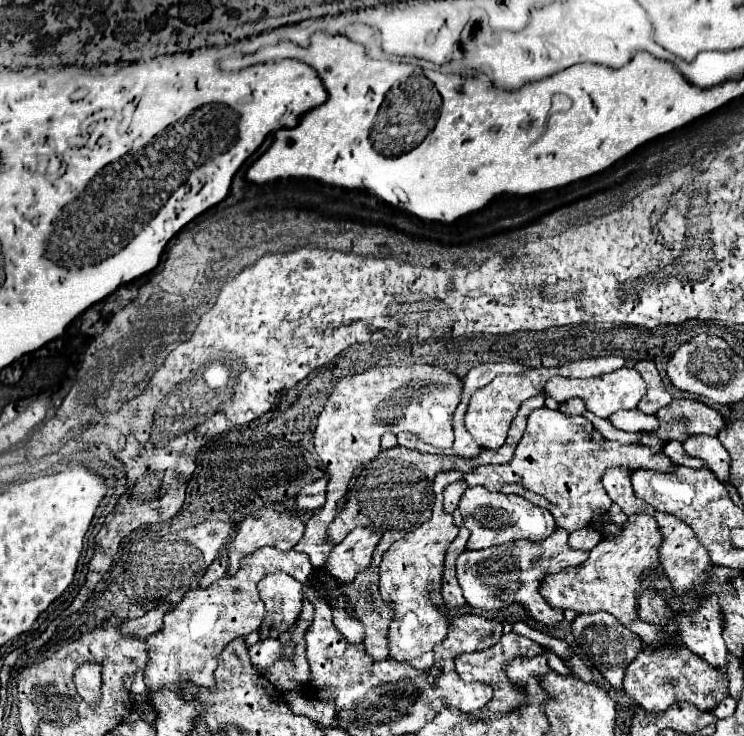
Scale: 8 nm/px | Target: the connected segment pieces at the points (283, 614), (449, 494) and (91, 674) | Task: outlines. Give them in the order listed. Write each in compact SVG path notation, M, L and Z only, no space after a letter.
M286 572L268 574L258 582L258 592L266 606L266 616L258 628L262 640L278 638L294 624L302 608L302 586L302 582Z
M458 480L445 488L443 492L445 512L452 514L457 509L460 498L467 487L463 480Z
M84 664L74 672L78 694L86 702L96 702L100 696L100 664Z

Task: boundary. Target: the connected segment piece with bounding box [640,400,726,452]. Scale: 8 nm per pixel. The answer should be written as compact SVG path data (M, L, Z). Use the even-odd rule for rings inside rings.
M672 400L668 406L658 410L660 428L652 436L642 436L642 444L660 452L662 444L668 440L682 442L690 434L716 436L724 428L726 420L714 408L698 400Z

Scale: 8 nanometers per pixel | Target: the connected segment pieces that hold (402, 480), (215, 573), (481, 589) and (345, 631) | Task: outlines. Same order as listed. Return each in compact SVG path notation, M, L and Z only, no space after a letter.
M544 394L528 398L518 414L516 414L516 422L512 422L508 438L504 442L504 446L500 450L482 450L476 458L464 458L464 456L440 456L440 454L420 454L402 446L390 448L390 450L382 450L378 454L378 458L374 458L372 462L368 462L364 466L364 470L360 472L360 476L356 478L354 486L350 488L348 500L342 508L342 512L334 518L334 522L328 526L328 538L332 544L344 540L356 526L370 526L372 530L378 530L378 534L382 534L382 538L402 538L404 534L408 534L412 528L420 526L422 522L426 522L432 514L432 504L434 504L434 492L432 492L432 482L436 472L440 470L460 470L460 472L470 472L472 468L480 466L480 464L502 464L502 462L510 462L510 458L514 456L516 444L520 442L524 428L526 428L526 418L532 410L542 408L544 406Z
M218 556L218 558L210 564L210 570L206 570L206 574L202 576L200 588L206 588L206 586L210 586L212 582L224 578L224 576L226 576L226 570L228 570L228 560L226 560L224 556Z
M554 528L550 538L542 542L508 542L502 546L490 546L486 550L466 550L456 560L456 578L462 588L466 602L474 608L482 610L498 610L512 602L526 606L534 620L544 624L558 624L562 622L564 612L548 606L538 592L540 580L546 574L560 572L566 568L574 568L586 560L588 552L572 550L568 546L568 532L562 528Z
M338 598L338 600L332 602L332 614L334 614L336 628L340 630L340 634L350 644L356 644L356 642L364 640L364 626L356 618L352 618L350 614L344 612L344 600L342 598Z

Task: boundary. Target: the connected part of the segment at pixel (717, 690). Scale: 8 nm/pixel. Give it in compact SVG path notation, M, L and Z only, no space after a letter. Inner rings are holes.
M664 648L644 650L626 668L624 692L648 712L666 712L674 702L690 702L704 712L714 710L728 696L728 678L720 670L714 670L688 648Z

